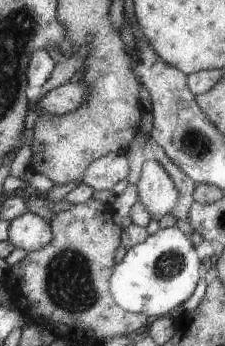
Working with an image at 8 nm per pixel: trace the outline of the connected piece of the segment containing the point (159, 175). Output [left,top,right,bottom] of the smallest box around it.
[137,158,180,224]

